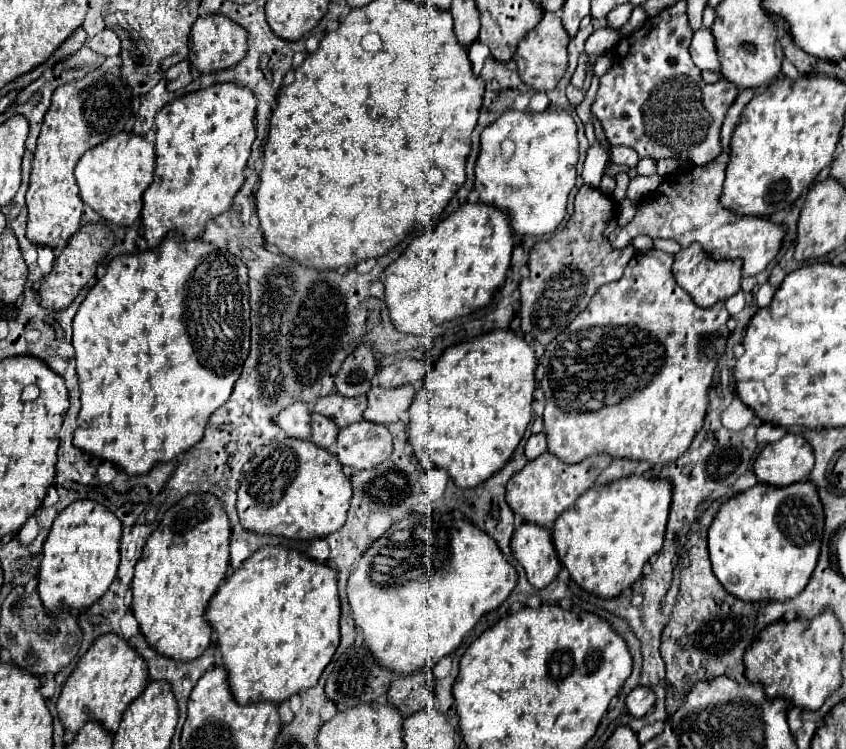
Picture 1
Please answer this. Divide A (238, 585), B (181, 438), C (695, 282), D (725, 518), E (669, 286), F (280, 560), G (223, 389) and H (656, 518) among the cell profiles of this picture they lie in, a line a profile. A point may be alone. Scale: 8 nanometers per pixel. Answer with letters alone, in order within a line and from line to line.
A F
B G
C
D
E
H

